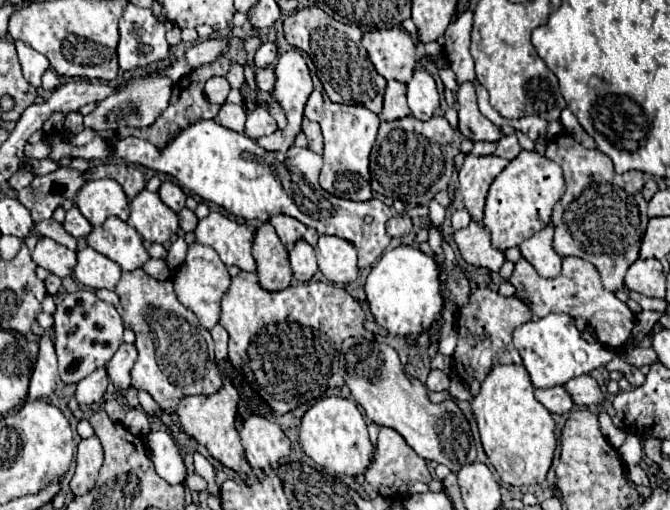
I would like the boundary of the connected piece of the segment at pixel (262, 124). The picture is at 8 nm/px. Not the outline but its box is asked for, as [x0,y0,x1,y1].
[244,107,276,139]

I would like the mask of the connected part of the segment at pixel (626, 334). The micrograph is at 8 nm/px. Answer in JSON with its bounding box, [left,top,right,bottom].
[508,257,636,349]

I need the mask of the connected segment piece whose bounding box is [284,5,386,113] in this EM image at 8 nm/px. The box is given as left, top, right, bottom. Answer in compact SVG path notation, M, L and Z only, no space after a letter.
M306 5L284 19L284 37L292 47L308 53L308 57L316 65L316 73L324 85L324 91L334 103L364 105L374 113L382 111L386 79L378 75L374 65L370 63L368 53L362 45L362 29L358 25L340 23L320 7Z

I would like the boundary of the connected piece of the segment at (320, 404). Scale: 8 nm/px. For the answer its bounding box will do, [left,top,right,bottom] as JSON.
[300,395,374,477]

